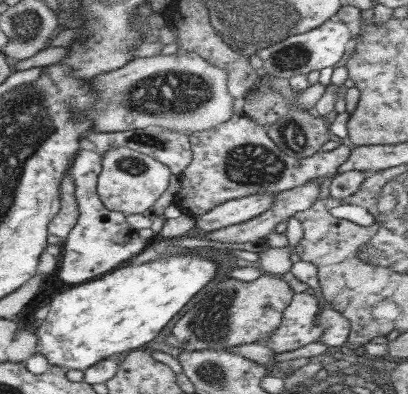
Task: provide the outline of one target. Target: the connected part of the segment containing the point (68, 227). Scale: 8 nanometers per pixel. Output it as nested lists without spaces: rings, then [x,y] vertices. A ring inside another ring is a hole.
[[[71,173],[65,174],[61,182],[61,211],[56,215],[48,230],[60,239],[67,239],[72,229],[77,225],[81,212],[80,204],[76,198],[76,183]]]

